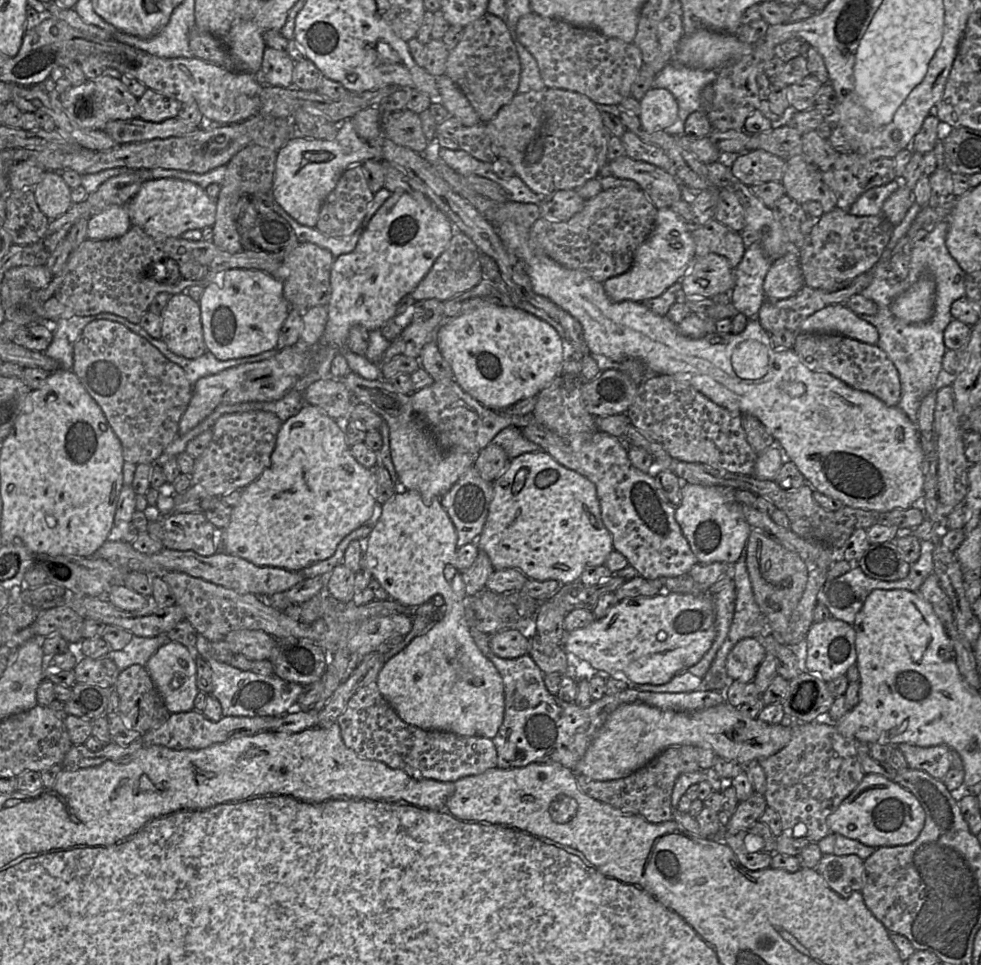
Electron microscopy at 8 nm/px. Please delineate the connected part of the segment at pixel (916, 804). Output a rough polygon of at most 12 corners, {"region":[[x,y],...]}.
{"region":[[879,774],[827,817],[832,833],[875,847],[919,836],[917,798]]}

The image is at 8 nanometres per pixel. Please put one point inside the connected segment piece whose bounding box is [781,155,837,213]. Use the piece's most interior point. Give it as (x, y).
(802, 180)

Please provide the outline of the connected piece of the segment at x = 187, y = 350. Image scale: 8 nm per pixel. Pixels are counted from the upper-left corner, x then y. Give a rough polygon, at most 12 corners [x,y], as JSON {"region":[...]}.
{"region":[[171,295],[161,339],[179,356],[206,352],[200,303]]}

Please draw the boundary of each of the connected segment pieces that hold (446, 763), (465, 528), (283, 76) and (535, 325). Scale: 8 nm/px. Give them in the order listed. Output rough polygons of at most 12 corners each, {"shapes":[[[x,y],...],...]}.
{"shapes":[[[376,681],[338,717],[359,756],[454,782],[497,767],[493,740],[403,721]],[[474,465],[440,498],[458,548],[477,540],[493,482]],[[266,46],[261,84],[291,87],[295,61],[288,52]],[[488,304],[437,328],[460,388],[503,410],[562,374],[544,320]]]}

